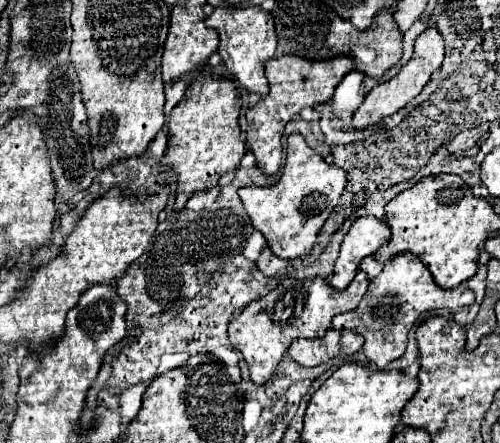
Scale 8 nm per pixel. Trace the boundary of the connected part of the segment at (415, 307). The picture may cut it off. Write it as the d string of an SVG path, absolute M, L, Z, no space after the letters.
M400 253L384 263L382 273L370 281L370 287L356 309L334 317L332 329L352 329L360 333L364 337L364 355L378 369L386 369L388 363L402 357L408 341L408 331L420 315L438 309L460 311L462 307L472 305L474 299L476 297L472 289L468 289L466 285L458 285L446 291L440 289L420 259L416 259L412 253Z

